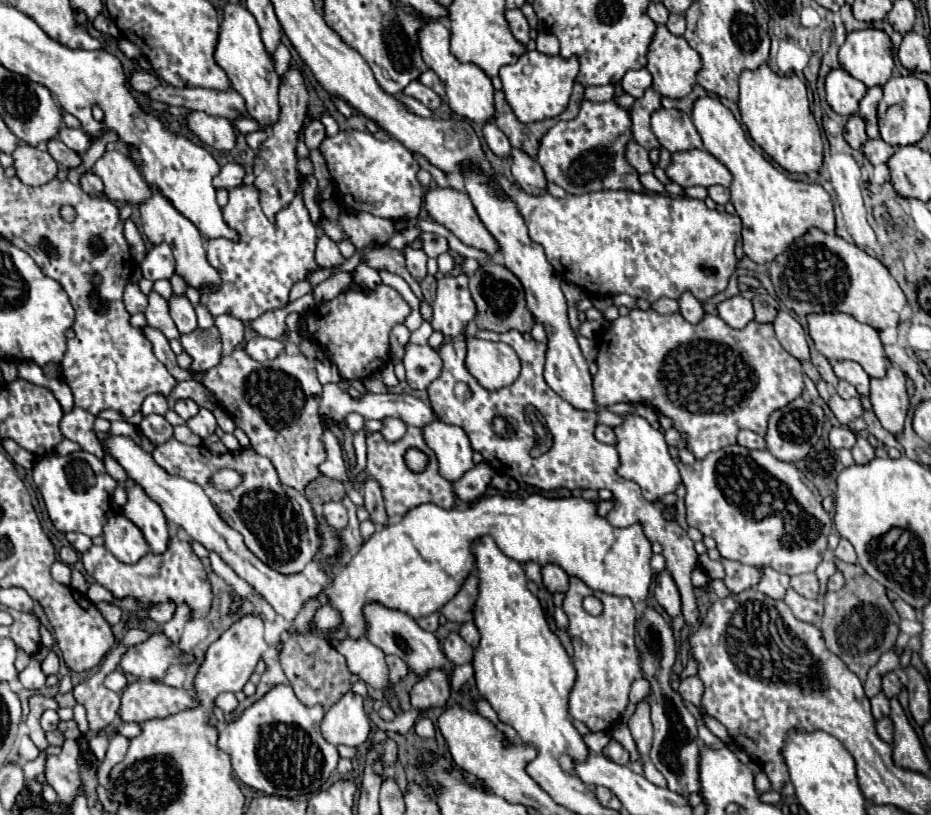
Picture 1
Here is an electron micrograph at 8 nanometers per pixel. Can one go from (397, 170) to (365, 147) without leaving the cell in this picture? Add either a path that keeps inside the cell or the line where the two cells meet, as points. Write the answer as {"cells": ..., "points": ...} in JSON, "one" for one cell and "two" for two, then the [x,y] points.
{"cells":"one","points":[[382,153]]}

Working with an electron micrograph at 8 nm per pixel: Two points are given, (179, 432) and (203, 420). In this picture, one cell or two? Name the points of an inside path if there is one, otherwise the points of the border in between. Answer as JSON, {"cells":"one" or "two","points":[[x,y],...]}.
{"cells":"two","points":[[185,424],[188,426],[188,429],[190,429],[190,431],[193,431],[196,435],[198,435],[198,437],[201,437],[205,442]]}

